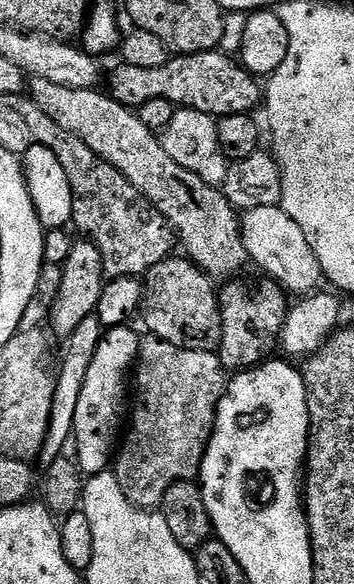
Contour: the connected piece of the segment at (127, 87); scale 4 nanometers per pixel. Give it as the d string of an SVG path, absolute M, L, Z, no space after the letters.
M221 50L187 56L174 54L168 62L164 62L164 66L156 66L153 70L123 63L117 67L110 76L108 95L125 108L137 110L144 106L144 102L152 102L152 98L164 98L178 108L200 110L209 116L221 118L232 114L253 113L253 108L257 104L259 107L264 100L263 85L233 55L227 55Z

